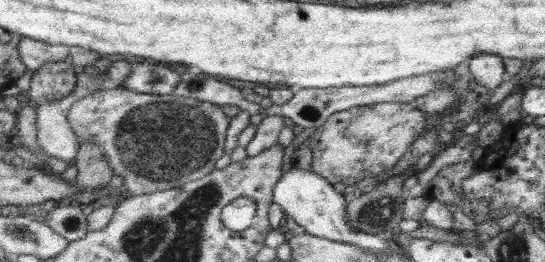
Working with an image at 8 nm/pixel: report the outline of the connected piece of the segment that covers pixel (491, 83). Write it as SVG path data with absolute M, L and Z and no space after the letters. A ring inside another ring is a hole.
M476 54L468 60L468 72L476 84L484 86L489 93L498 88L505 72L501 58L492 54Z

